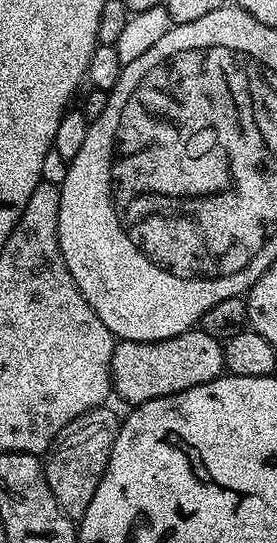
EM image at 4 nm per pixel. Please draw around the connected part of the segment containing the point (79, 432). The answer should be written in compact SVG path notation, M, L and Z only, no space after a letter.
M107 405L94 407L92 411L81 413L81 417L69 421L69 425L57 433L50 449L41 459L49 489L59 508L72 521L82 520L85 509L89 509L89 501L93 501L93 493L97 493L97 485L101 485L101 477L109 465L109 457L117 441L121 419L109 408Z

